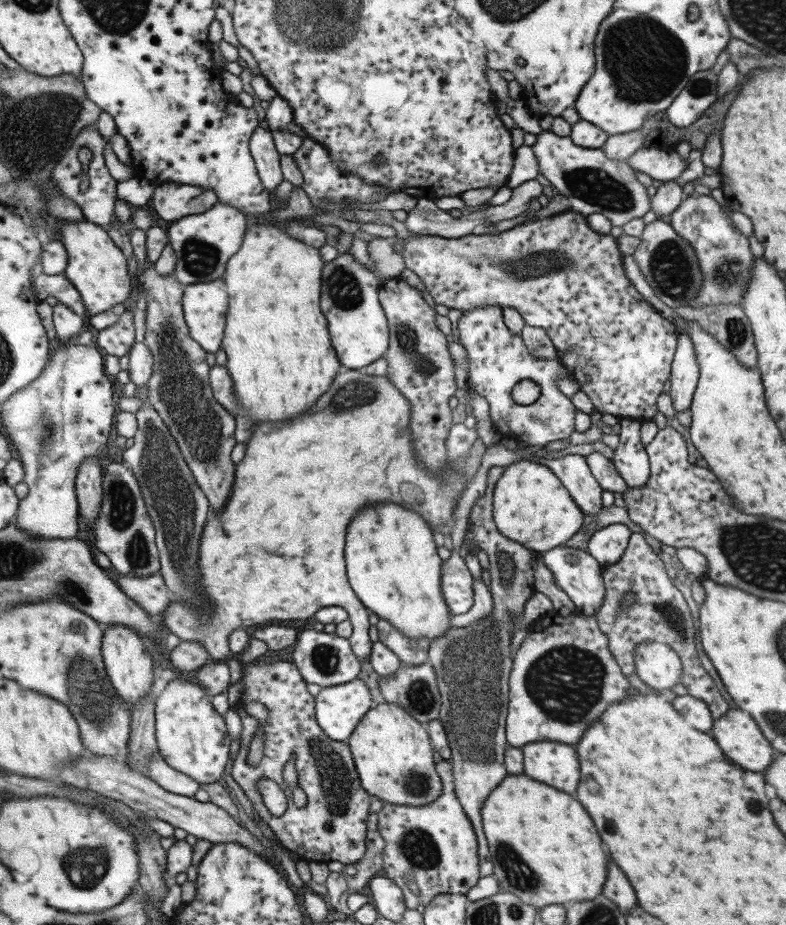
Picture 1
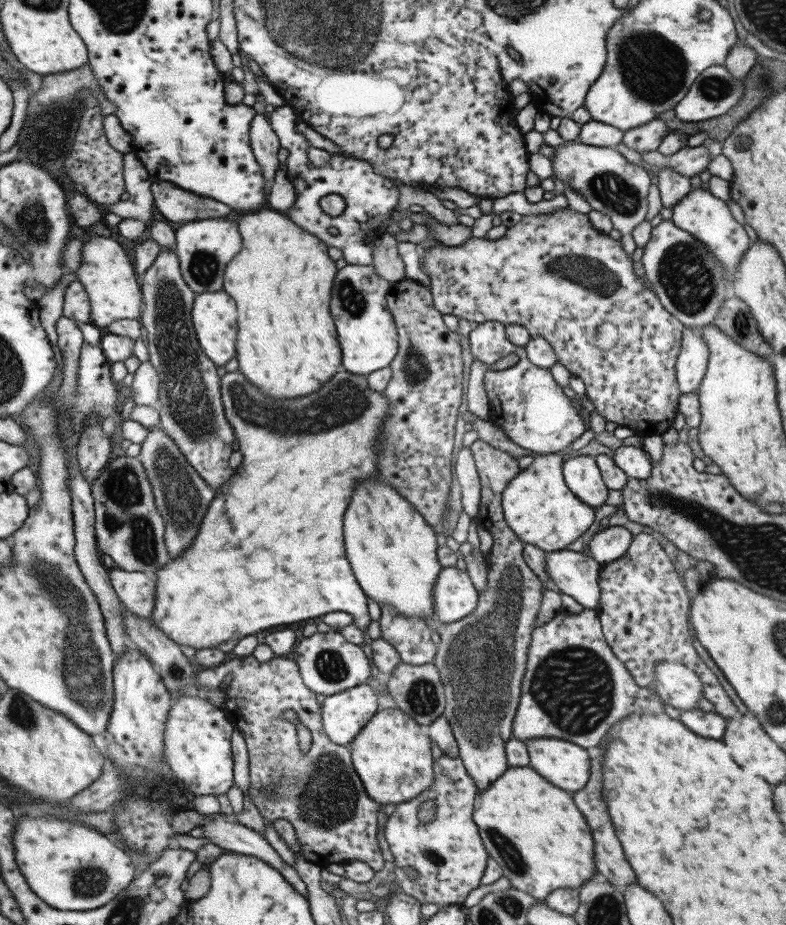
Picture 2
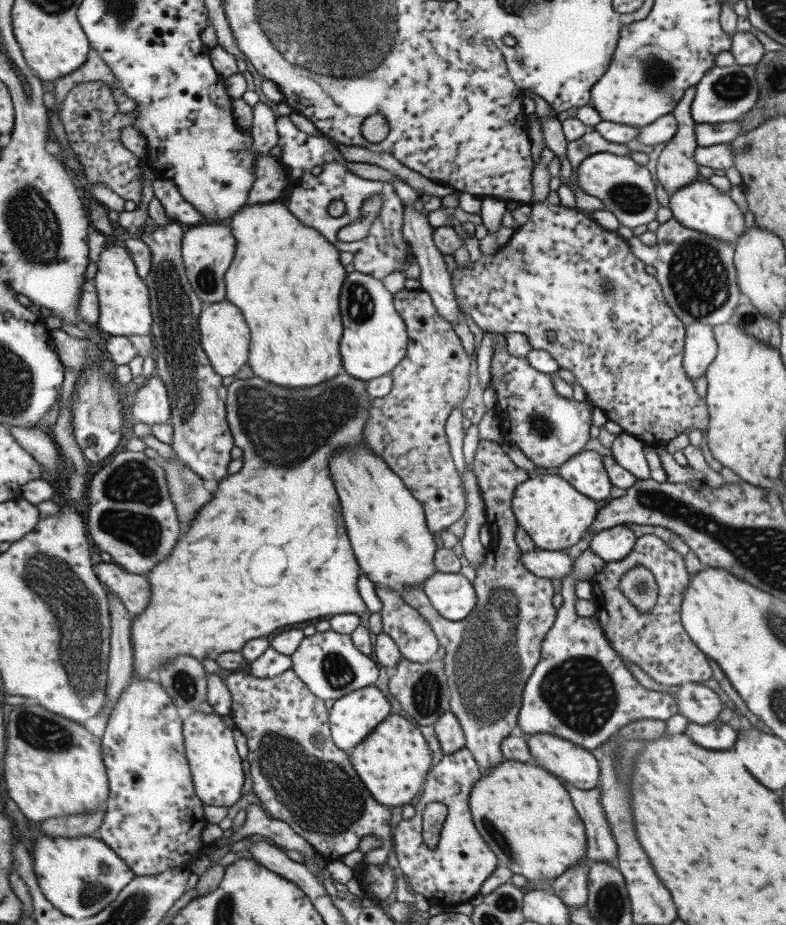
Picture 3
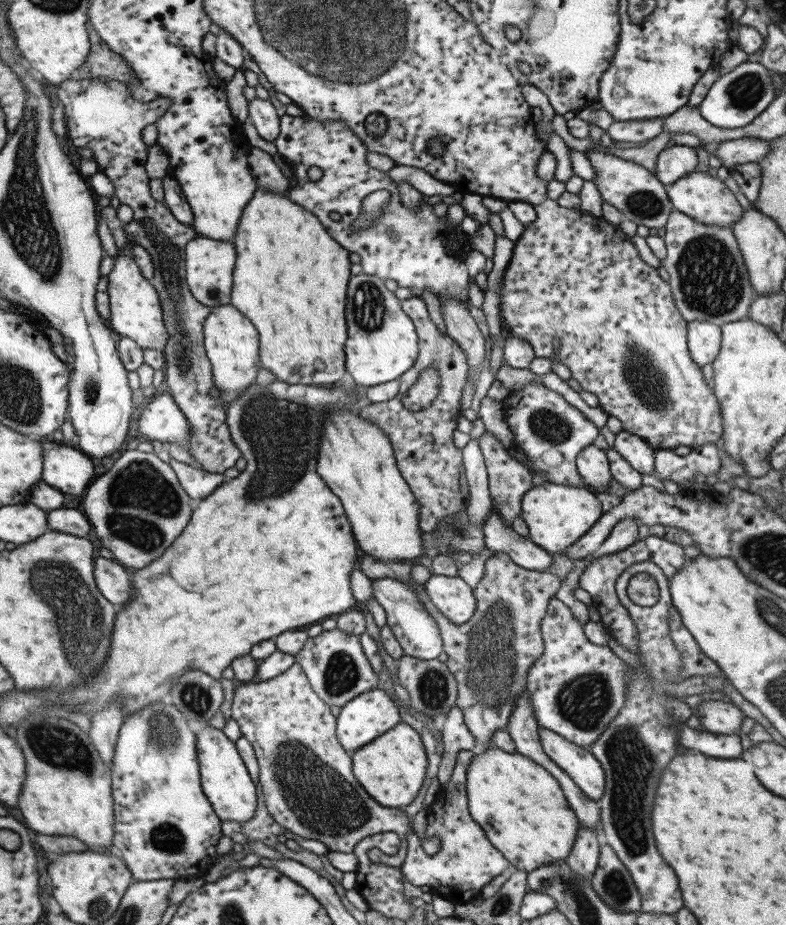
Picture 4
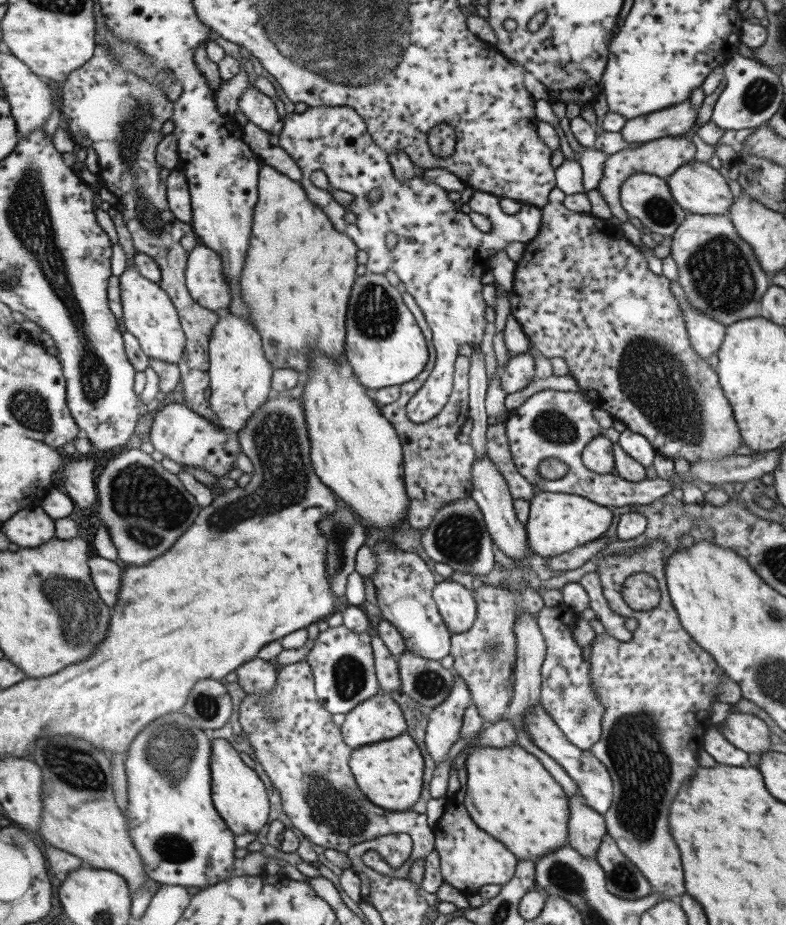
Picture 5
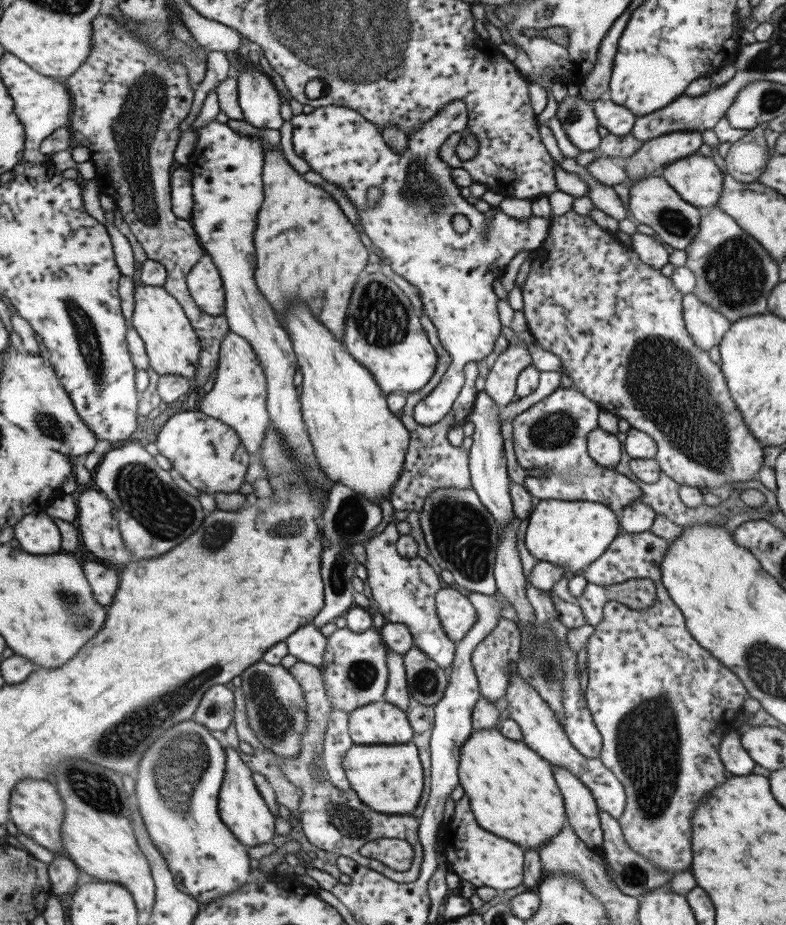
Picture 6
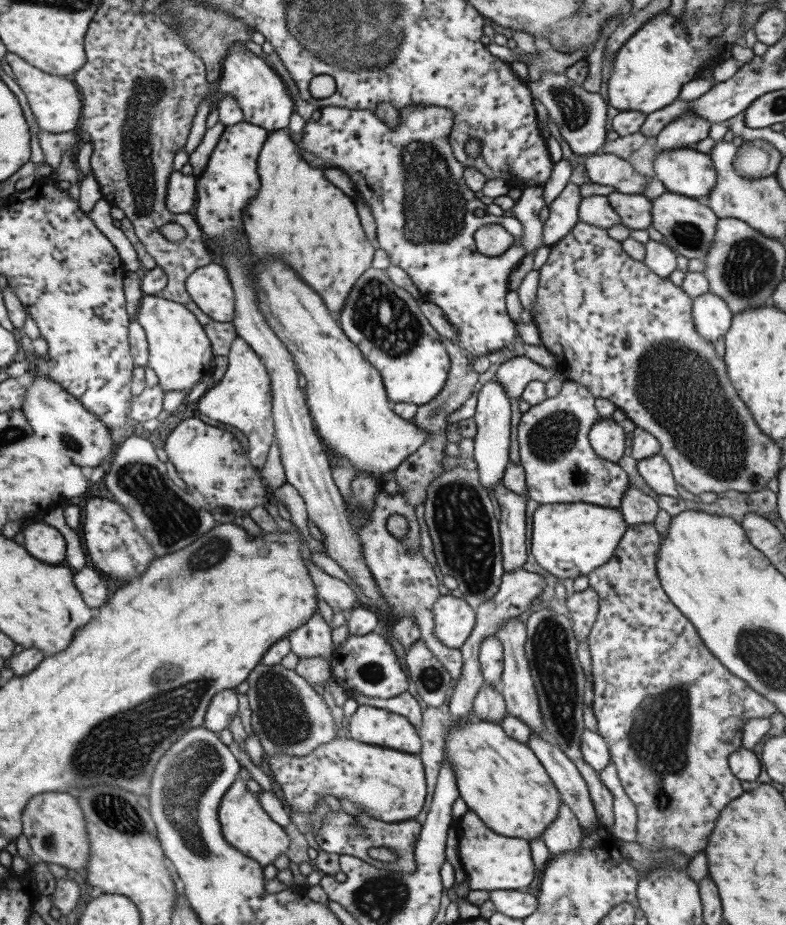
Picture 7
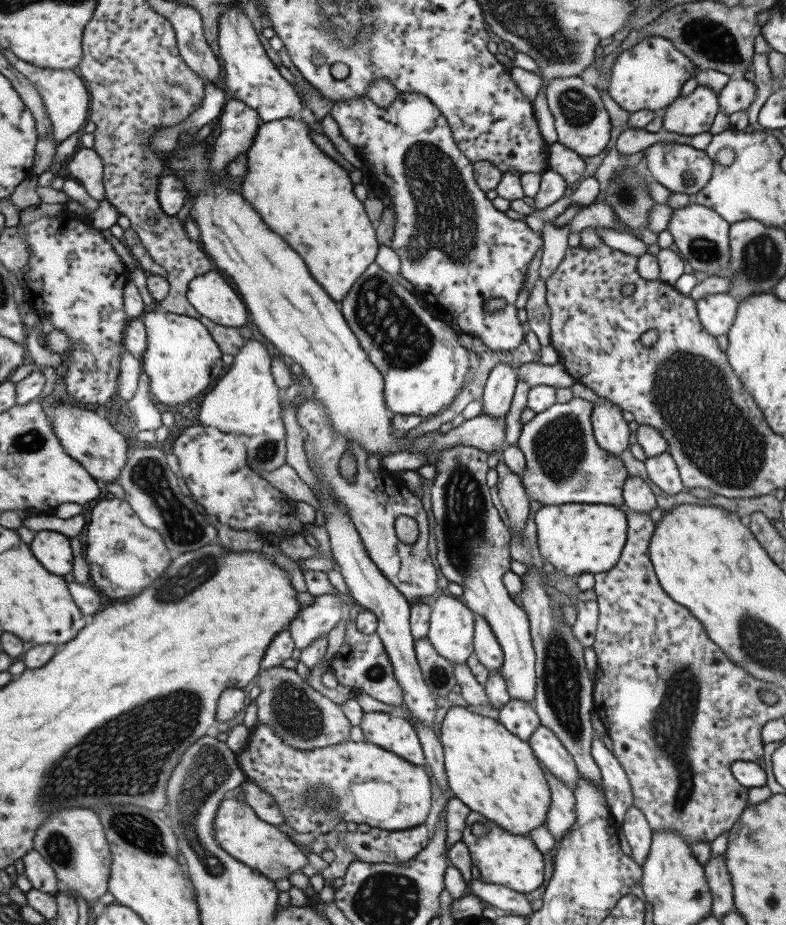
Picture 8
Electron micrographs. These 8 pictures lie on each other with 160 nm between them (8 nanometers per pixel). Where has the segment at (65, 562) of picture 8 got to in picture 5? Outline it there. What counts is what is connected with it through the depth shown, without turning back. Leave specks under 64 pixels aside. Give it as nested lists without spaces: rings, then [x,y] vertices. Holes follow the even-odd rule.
[[[43,508],[23,509],[4,522],[1,531],[20,548],[37,548],[56,538],[56,520]]]

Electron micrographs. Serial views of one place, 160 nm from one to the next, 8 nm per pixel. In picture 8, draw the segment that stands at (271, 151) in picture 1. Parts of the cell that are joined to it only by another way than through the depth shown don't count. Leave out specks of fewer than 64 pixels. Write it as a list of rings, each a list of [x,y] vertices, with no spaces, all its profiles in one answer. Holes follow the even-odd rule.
[[[231,7],[218,19],[218,53],[221,56],[220,88],[228,98],[241,101],[257,114],[261,123],[289,118],[299,112],[303,100],[265,55],[249,19]]]

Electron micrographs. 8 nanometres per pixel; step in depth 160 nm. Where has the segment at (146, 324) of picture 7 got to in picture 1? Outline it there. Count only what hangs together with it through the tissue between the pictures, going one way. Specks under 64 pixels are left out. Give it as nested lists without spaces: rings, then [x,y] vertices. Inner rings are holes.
[[[86,219],[69,221],[60,230],[60,241],[66,246],[69,253],[69,264],[64,274],[81,293],[91,316],[105,312],[114,304],[121,304],[130,298],[131,280],[127,276],[125,258],[105,231],[106,229],[101,225]]]

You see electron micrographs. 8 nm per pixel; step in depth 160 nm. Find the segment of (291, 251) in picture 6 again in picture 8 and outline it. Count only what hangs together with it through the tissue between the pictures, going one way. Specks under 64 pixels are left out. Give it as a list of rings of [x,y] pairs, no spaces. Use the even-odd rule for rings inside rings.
[[[284,118],[259,124],[245,153],[247,170],[242,179],[240,195],[248,202],[261,222],[279,234],[305,262],[309,274],[336,303],[344,299],[359,275],[374,261],[378,251],[375,225],[368,220],[361,202],[351,192],[346,170],[321,151],[309,137],[305,122]]]

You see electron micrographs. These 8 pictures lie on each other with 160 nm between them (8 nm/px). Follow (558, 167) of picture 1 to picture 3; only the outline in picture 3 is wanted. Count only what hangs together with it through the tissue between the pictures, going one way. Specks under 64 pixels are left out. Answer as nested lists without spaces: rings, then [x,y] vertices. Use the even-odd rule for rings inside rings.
[[[596,152],[581,160],[574,172],[580,189],[601,200],[601,204],[615,216],[621,226],[632,229],[655,221],[659,204],[656,198],[657,183],[645,165],[635,163],[628,155]]]

